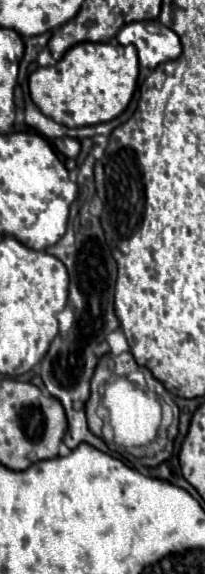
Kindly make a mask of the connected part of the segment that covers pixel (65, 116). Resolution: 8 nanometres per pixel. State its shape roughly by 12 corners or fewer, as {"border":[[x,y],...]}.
{"border":[[80,42],[30,76],[44,116],[110,122],[138,80],[134,46]]}

